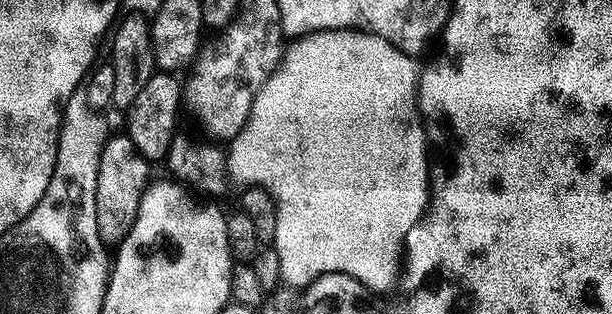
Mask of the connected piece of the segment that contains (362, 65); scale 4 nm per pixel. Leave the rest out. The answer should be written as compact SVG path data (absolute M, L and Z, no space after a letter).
M316 31L294 38L290 43L293 44L284 48L281 64L269 74L269 80L259 89L243 129L239 129L234 139L228 140L224 170L229 171L235 182L242 183L242 188L261 187L277 204L275 235L271 247L279 255L279 273L284 286L304 289L324 274L343 273L361 282L369 293L388 292L390 287L383 285L383 279L389 279L394 284L398 282L399 272L403 267L403 248L407 233L411 233L429 205L431 144L427 138L421 109L417 106L418 60L391 45L391 41L369 31Z

